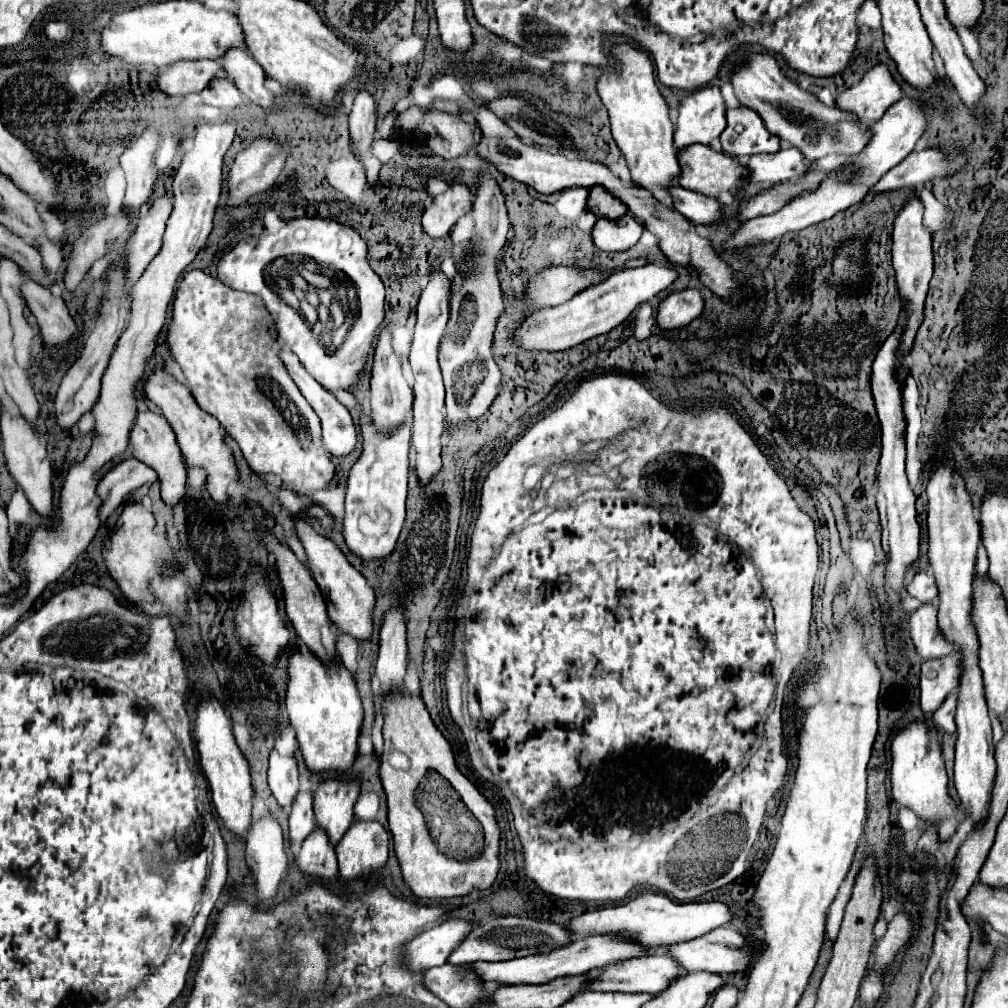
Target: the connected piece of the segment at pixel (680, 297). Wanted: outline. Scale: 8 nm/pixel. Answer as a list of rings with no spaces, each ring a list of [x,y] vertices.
[[[684,289],[668,295],[656,311],[656,325],[664,331],[686,327],[704,311],[704,297],[696,289]]]

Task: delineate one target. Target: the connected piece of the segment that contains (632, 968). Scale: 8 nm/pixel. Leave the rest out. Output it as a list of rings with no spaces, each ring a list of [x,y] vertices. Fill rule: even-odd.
[[[656,953],[648,959],[632,959],[630,963],[618,963],[608,969],[600,969],[600,979],[596,979],[588,991],[594,989],[658,995],[686,973],[688,971],[676,959],[672,959],[672,955]]]

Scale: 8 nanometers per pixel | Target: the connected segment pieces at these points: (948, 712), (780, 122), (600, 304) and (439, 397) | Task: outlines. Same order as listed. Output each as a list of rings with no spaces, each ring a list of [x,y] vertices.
[[[950,693],[942,707],[932,715],[932,721],[944,731],[944,733],[956,733],[956,723],[954,723],[954,713],[956,713],[956,695]]]
[[[750,55],[746,63],[730,73],[730,83],[740,105],[754,109],[764,119],[772,135],[790,141],[810,161],[826,155],[842,155],[844,159],[854,159],[854,155],[858,155],[872,137],[868,127],[862,127],[854,113],[842,111],[840,107],[828,107],[816,95],[802,91],[796,83],[788,81],[782,75],[774,55]]]
[[[650,263],[648,267],[638,267],[632,271],[620,271],[616,275],[610,275],[604,283],[590,287],[582,291],[580,295],[574,295],[568,303],[562,307],[550,307],[544,311],[538,311],[530,317],[526,317],[520,327],[514,331],[512,339],[518,347],[524,349],[536,349],[536,351],[562,351],[570,349],[578,343],[584,343],[596,335],[608,333],[640,305],[650,301],[654,295],[670,287],[678,277],[678,271],[670,265],[662,263]]]
[[[432,265],[428,271],[428,285],[420,295],[418,301],[418,323],[414,329],[414,339],[410,347],[410,367],[414,373],[414,435],[412,435],[412,449],[414,453],[414,467],[418,471],[420,483],[428,483],[430,477],[442,467],[440,461],[440,437],[444,433],[444,383],[438,367],[438,343],[444,335],[448,317],[450,317],[450,289],[452,279],[444,275],[438,265]]]

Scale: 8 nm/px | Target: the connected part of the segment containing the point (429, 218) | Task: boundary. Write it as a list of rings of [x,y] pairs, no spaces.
[[[450,183],[448,189],[440,195],[436,195],[430,203],[428,209],[424,209],[424,215],[422,215],[422,227],[424,231],[430,235],[430,237],[446,237],[452,227],[456,225],[456,221],[466,215],[468,211],[472,209],[472,193],[470,189],[464,185],[464,183]]]

